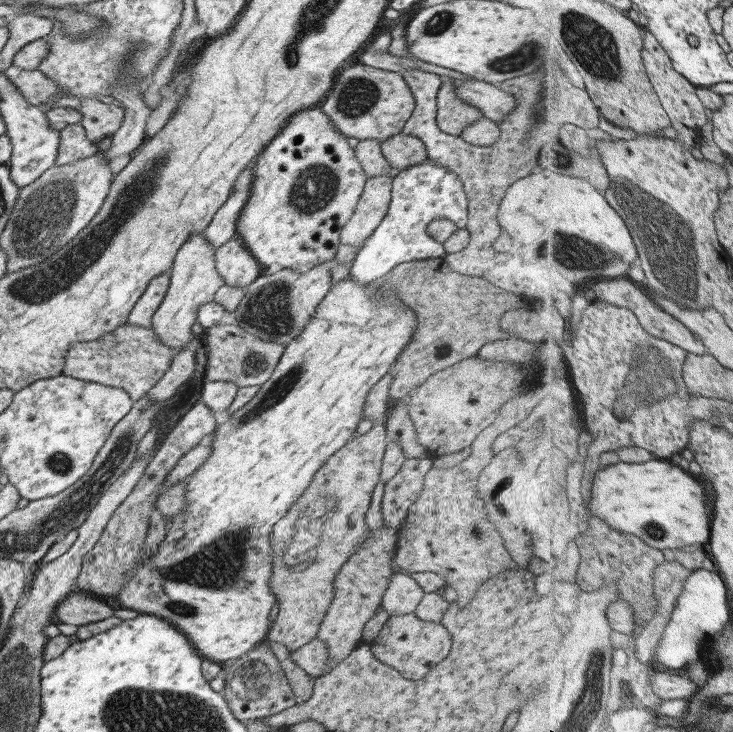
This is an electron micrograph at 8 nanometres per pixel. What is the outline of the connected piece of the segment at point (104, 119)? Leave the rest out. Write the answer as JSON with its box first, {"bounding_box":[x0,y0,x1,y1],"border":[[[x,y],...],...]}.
{"bounding_box":[81,98,124,143],"border":[[[93,98],[81,101],[82,121],[86,138],[95,143],[105,136],[113,135],[124,121],[124,110],[116,105],[108,105]]]}

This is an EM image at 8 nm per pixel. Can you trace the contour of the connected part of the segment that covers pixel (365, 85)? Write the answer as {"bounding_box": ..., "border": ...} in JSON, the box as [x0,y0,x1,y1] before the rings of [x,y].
{"bounding_box":[320,62,415,141],"border":[[[359,62],[336,75],[333,87],[320,107],[337,131],[347,138],[384,141],[403,132],[406,121],[415,110],[415,98],[400,72],[386,71]]]}

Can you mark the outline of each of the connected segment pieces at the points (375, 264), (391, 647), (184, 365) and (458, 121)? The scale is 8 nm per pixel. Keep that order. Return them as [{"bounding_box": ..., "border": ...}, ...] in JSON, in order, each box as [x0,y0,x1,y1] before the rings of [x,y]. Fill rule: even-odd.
[{"bounding_box":[349,159,469,284],"border":[[[427,159],[422,164],[409,166],[393,178],[391,186],[391,201],[386,216],[383,221],[374,229],[374,232],[365,240],[365,243],[358,250],[356,257],[351,262],[349,277],[353,278],[358,284],[371,284],[379,282],[387,275],[396,265],[413,260],[433,259],[445,257],[446,252],[443,243],[434,240],[427,233],[428,223],[437,218],[447,218],[451,220],[458,229],[464,229],[467,226],[469,214],[469,202],[466,198],[462,181],[457,174],[450,172],[445,166],[438,166]]]},{"bounding_box":[369,613,453,680],"border":[[[410,613],[390,616],[369,645],[372,654],[380,662],[396,669],[404,680],[418,680],[424,678],[434,666],[448,656],[453,642],[450,632],[441,622],[426,622],[420,620],[415,613]]]},{"bounding_box":[147,337,203,401],"border":[[[193,337],[192,343],[188,343],[182,351],[175,354],[172,366],[163,374],[163,378],[158,380],[158,384],[147,393],[150,401],[167,401],[176,394],[176,390],[186,380],[190,380],[196,366],[196,354],[201,346],[203,346],[202,339]]]},{"bounding_box":[436,79,484,139],"border":[[[444,79],[444,83],[442,83],[440,90],[438,91],[436,122],[442,132],[451,134],[454,136],[454,139],[459,139],[461,132],[466,126],[484,116],[475,106],[466,104],[459,96],[457,96],[453,82],[454,79]]]}]

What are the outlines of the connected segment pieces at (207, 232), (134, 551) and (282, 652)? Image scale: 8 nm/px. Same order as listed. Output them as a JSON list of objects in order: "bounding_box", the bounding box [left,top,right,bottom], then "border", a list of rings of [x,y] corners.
[{"bounding_box":[203,161,255,249],"border":[[[252,161],[247,169],[240,173],[226,202],[218,209],[210,224],[204,229],[203,235],[214,249],[220,248],[237,234],[236,221],[242,207],[248,200],[252,179],[254,178],[254,165],[255,161]]]},{"bounding_box":[74,403,216,598],"border":[[[196,403],[180,418],[154,451],[154,456],[137,485],[110,517],[94,548],[84,555],[74,590],[84,591],[99,598],[118,598],[127,581],[125,574],[131,571],[140,559],[144,559],[142,547],[149,534],[149,516],[166,475],[169,475],[170,470],[180,462],[186,452],[195,448],[204,437],[213,434],[216,427],[216,419],[206,403]]]},{"bounding_box":[268,641,314,705],"border":[[[272,641],[268,642],[268,644],[284,671],[287,682],[292,689],[292,693],[294,693],[296,705],[301,705],[308,701],[313,694],[314,678],[289,658],[291,651],[286,646]]]}]

